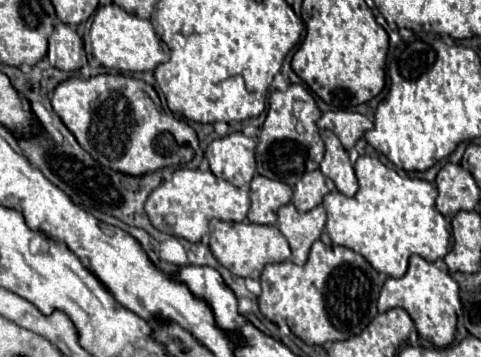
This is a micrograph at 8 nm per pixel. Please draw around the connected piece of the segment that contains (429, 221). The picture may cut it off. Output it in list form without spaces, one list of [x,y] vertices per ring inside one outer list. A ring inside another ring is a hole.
[[[360,156],[354,170],[360,188],[352,198],[338,192],[324,196],[324,208],[328,212],[326,232],[330,234],[333,244],[362,254],[372,268],[394,278],[404,276],[412,254],[418,254],[428,262],[448,254],[450,224],[434,206],[438,196],[434,184],[418,178],[402,178],[396,170],[386,168],[372,156]]]

